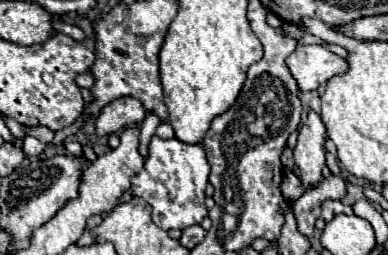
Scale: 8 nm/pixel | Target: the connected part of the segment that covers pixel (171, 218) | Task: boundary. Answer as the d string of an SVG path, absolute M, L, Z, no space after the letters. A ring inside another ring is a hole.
M153 136L149 144L149 156L145 168L131 178L133 196L143 198L153 208L153 222L163 228L185 230L199 224L207 216L205 208L205 186L209 180L209 162L201 144L185 144L177 138L163 140Z

